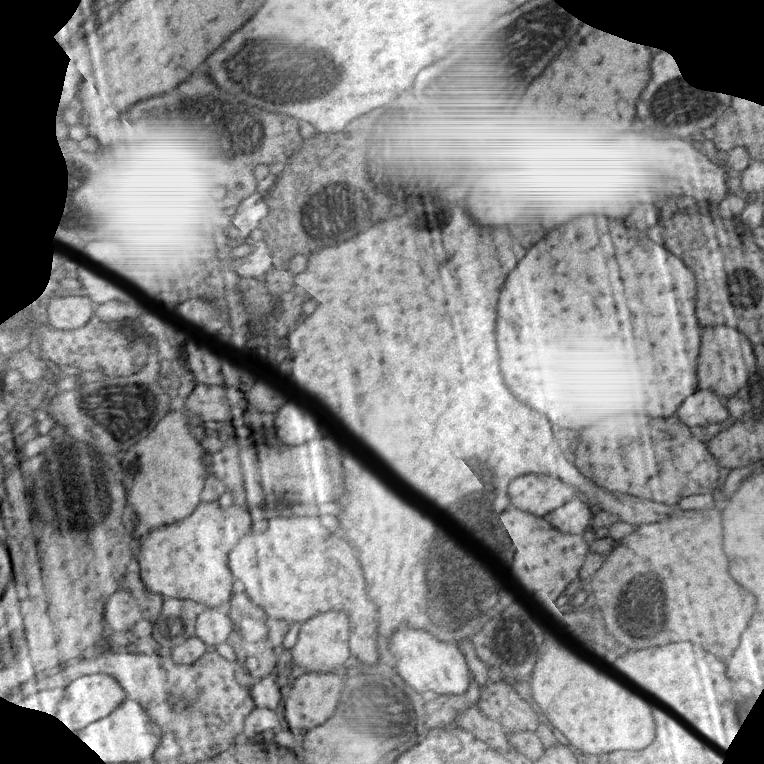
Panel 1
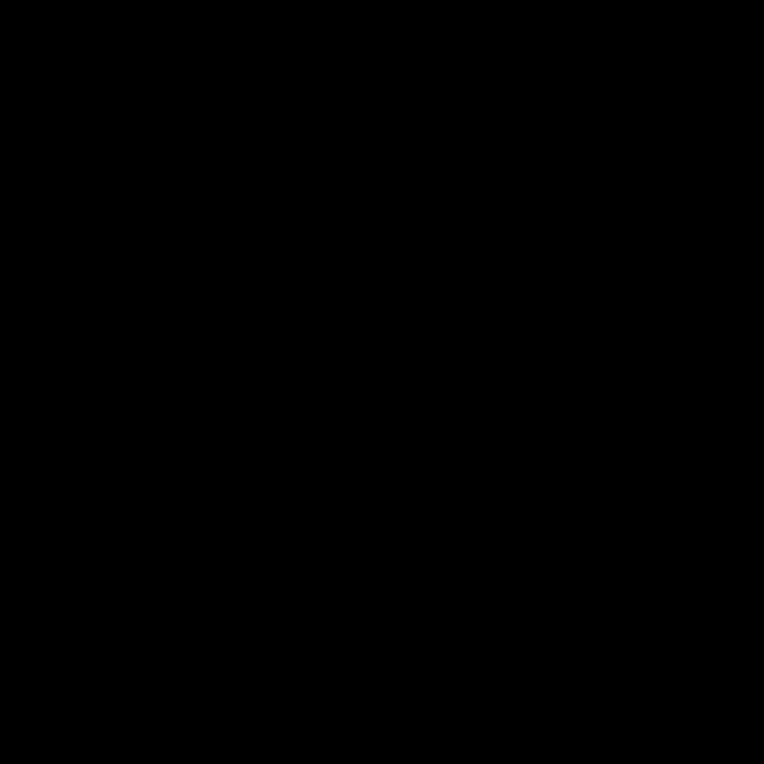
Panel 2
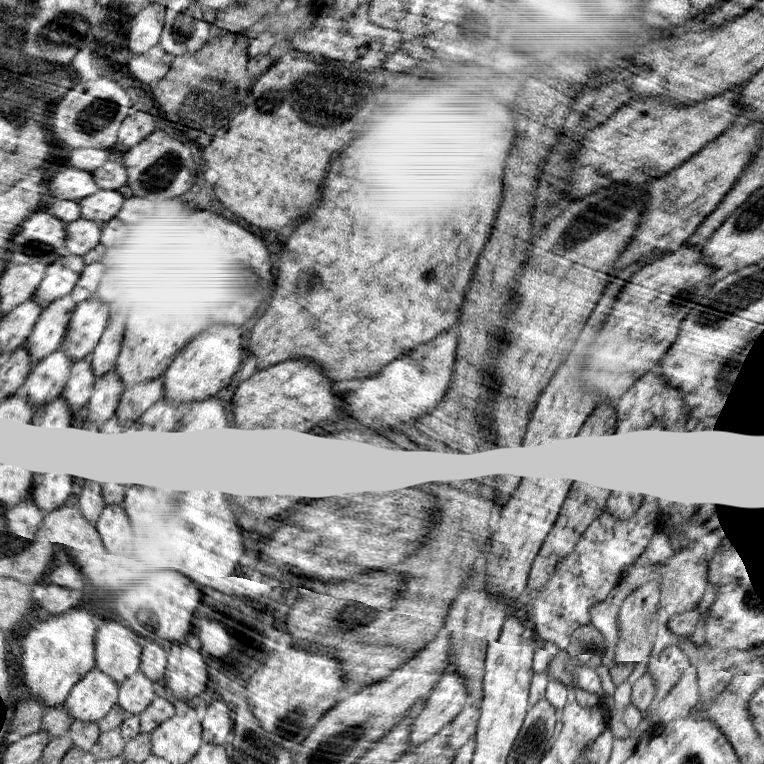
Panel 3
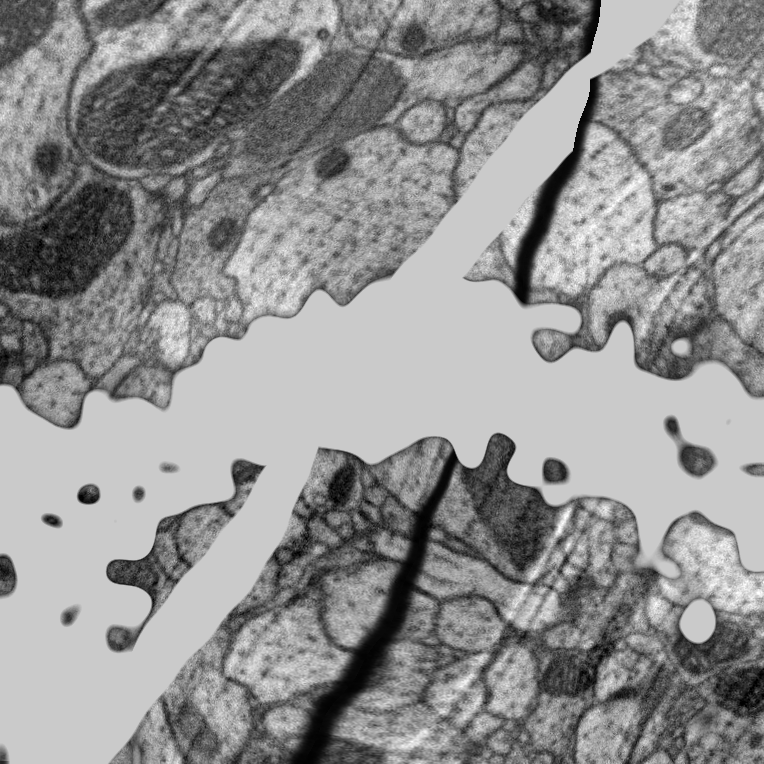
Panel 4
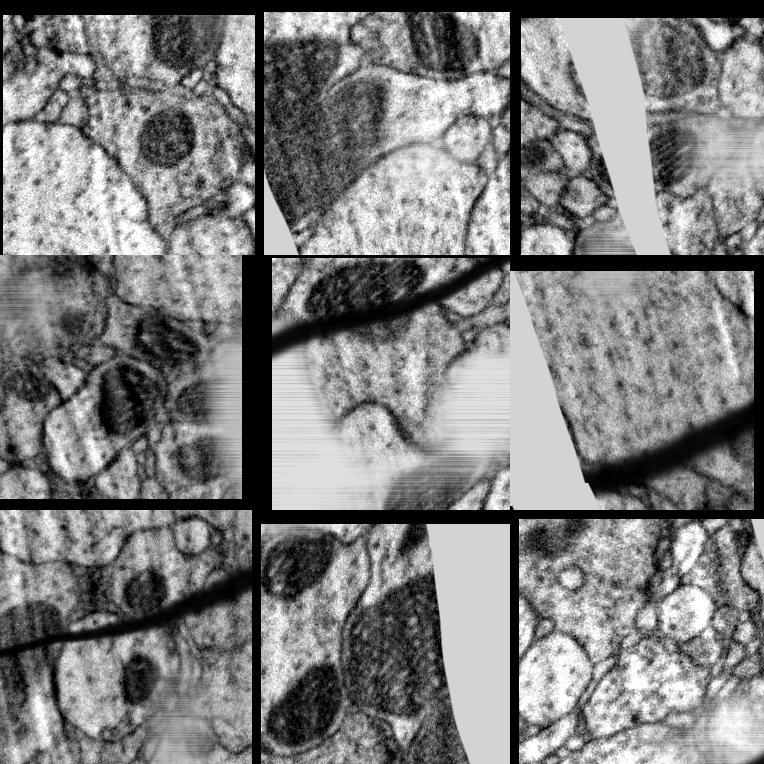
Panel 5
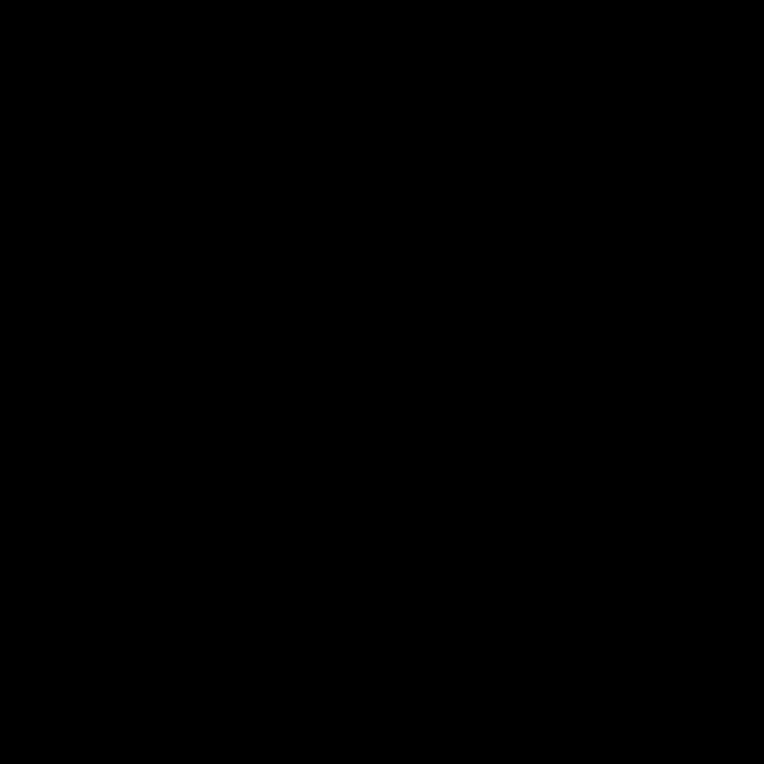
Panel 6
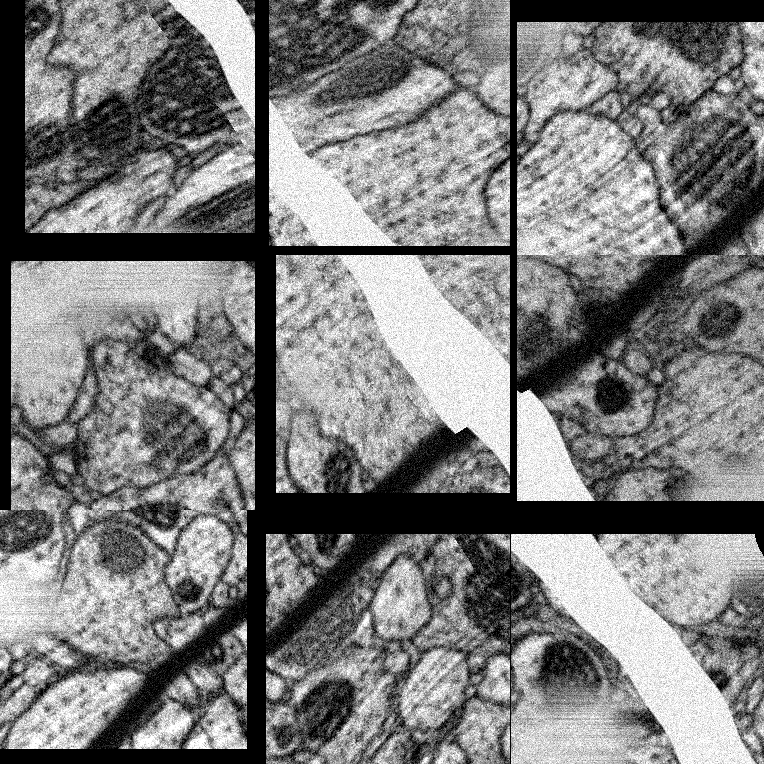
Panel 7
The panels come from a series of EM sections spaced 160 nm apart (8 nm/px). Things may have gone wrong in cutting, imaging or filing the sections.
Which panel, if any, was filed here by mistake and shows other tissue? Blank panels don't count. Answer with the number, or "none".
3

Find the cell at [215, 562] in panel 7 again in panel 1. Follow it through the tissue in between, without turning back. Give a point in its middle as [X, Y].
[162, 474]

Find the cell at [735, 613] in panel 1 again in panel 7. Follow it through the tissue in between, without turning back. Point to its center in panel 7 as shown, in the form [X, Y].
[760, 314]

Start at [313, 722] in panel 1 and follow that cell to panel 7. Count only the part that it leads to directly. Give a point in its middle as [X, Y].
[431, 690]

